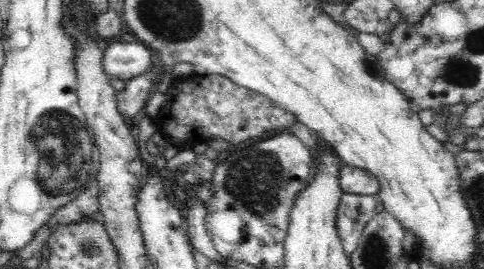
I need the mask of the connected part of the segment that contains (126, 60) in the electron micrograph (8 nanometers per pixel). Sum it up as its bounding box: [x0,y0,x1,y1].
[102,41,153,81]

